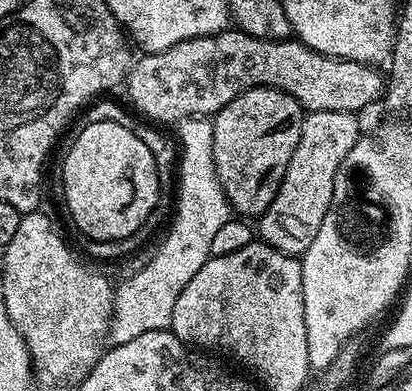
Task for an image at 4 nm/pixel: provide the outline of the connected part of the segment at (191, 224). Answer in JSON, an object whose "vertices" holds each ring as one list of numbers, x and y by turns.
{"vertices":[[202,116,183,118,177,123,177,141,180,143,180,161,176,167,176,199,178,207,174,210,174,223,166,234,166,239,155,249,150,256,150,263,140,272,123,277,122,283,117,283,114,296,114,317,110,320,109,341,119,346,128,340,136,340,136,336,144,336,144,332,153,330,165,330,172,320,172,308,176,308,176,299,180,292,184,292,184,284,204,268,204,264,212,257,210,249,212,240,218,229,232,220,230,202,224,196,224,188,218,179,218,173,214,167,214,141,212,140,213,121]]}

